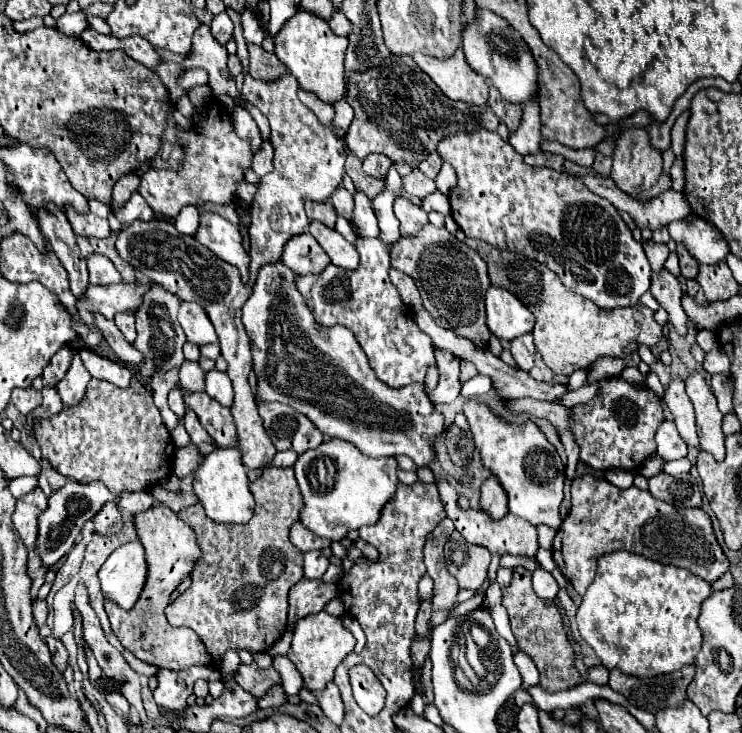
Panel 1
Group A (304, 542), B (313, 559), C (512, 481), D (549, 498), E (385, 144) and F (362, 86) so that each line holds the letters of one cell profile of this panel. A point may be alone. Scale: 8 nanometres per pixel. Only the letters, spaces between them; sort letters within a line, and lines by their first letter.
A
B
C D
E F

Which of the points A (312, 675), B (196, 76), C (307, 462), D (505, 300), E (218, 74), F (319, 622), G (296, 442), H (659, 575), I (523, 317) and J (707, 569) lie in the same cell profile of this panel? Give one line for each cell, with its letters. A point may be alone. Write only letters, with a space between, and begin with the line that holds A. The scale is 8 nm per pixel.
A F
B
C
D I
E
G
H
J

